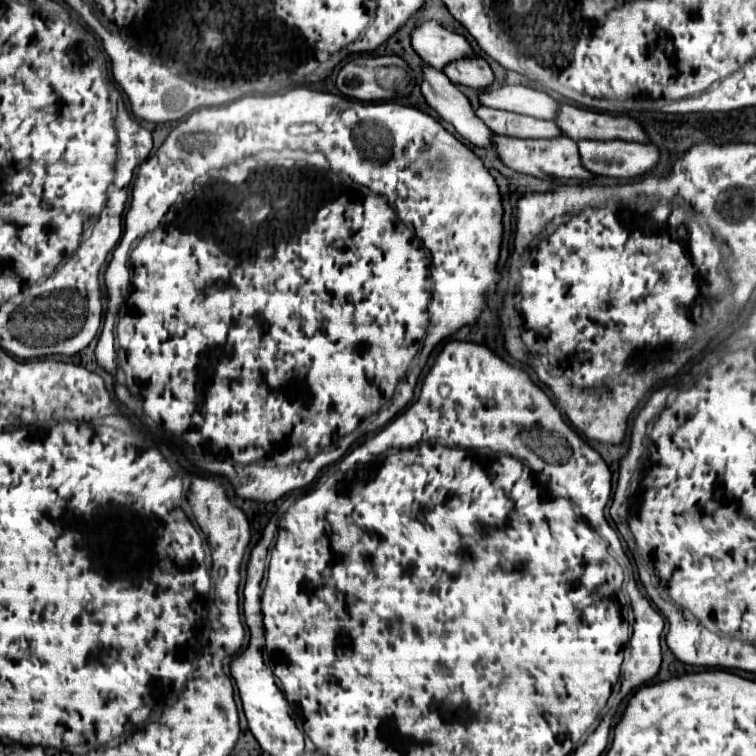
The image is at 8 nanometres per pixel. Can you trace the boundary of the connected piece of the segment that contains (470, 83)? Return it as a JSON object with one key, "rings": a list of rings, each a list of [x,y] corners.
{"rings":[[[478,55],[456,59],[442,71],[448,75],[448,79],[452,79],[452,83],[460,83],[472,89],[484,89],[494,81],[490,65]]]}

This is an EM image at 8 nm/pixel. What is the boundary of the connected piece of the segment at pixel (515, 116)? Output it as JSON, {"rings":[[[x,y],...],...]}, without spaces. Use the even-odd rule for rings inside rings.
{"rings":[[[478,107],[476,117],[482,119],[494,133],[510,135],[510,137],[524,137],[524,139],[550,139],[562,135],[554,121],[536,119],[520,113],[508,113],[490,107]]]}

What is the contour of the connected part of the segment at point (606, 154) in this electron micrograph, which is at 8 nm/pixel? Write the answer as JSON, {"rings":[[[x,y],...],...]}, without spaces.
{"rings":[[[580,139],[578,151],[582,167],[594,175],[634,179],[648,173],[658,163],[658,149],[634,141]]]}

